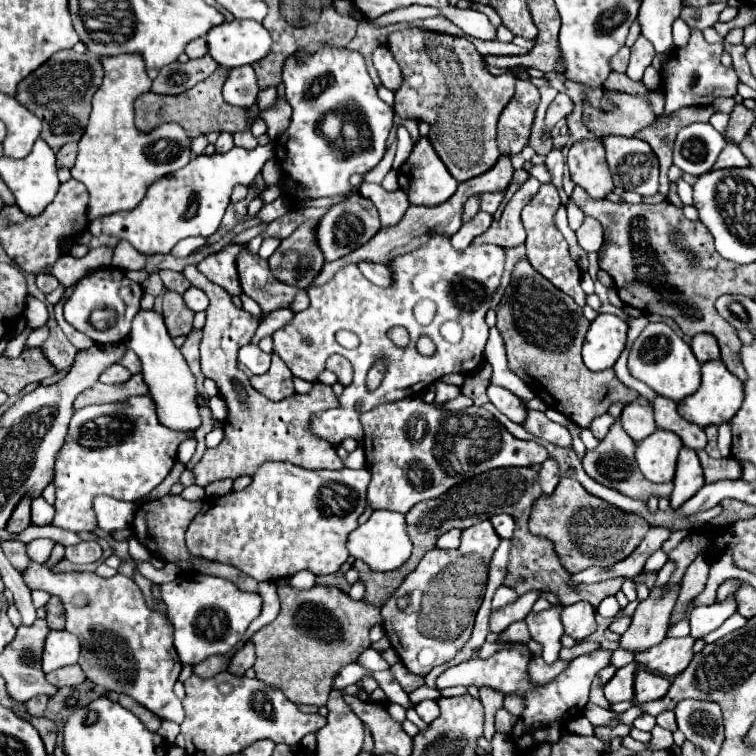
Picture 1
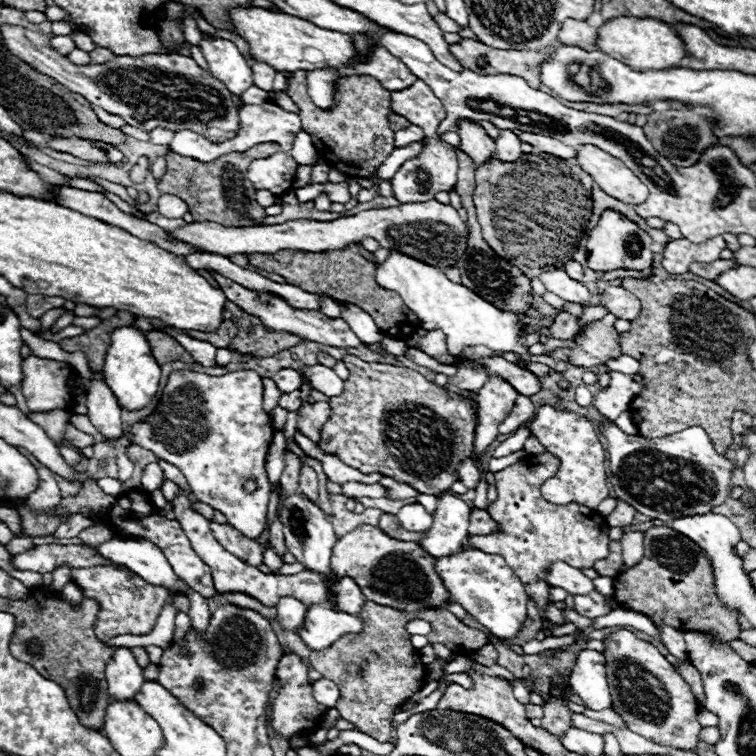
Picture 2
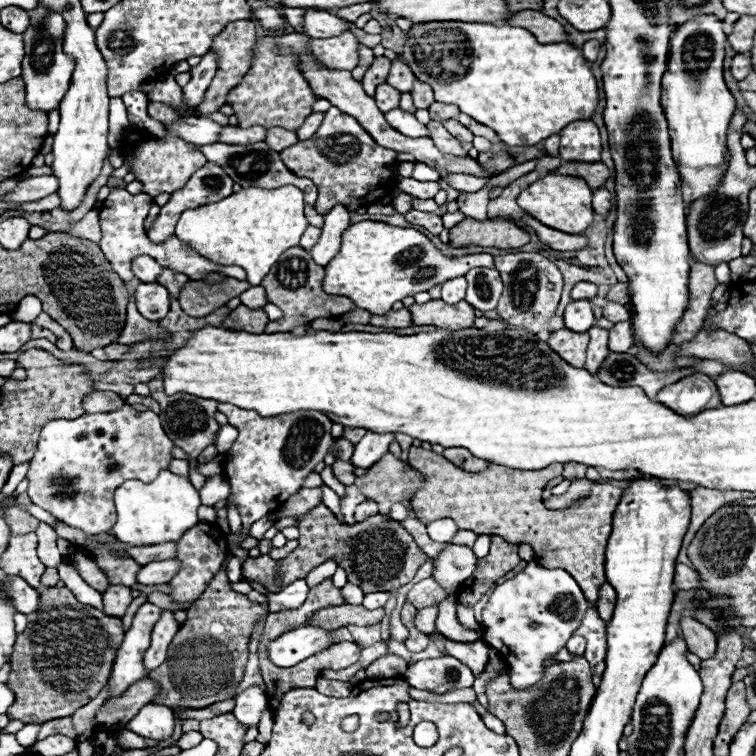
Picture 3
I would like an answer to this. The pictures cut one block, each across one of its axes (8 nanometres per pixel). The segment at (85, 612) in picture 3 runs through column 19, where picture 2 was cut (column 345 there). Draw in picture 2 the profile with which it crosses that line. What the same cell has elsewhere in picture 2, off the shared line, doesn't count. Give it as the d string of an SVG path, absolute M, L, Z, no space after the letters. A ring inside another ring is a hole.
M368 600L358 616L366 620L366 630L360 634L344 634L330 648L314 652L310 656L310 664L316 672L334 680L338 688L342 688L342 700L336 704L340 716L356 724L360 732L372 736L374 740L388 742L394 736L394 710L422 688L422 680L426 676L422 660L412 652L412 644L406 632L406 624L418 618L418 612L404 614L394 608L382 608L380 604ZM362 660L370 662L364 676L358 674Z

